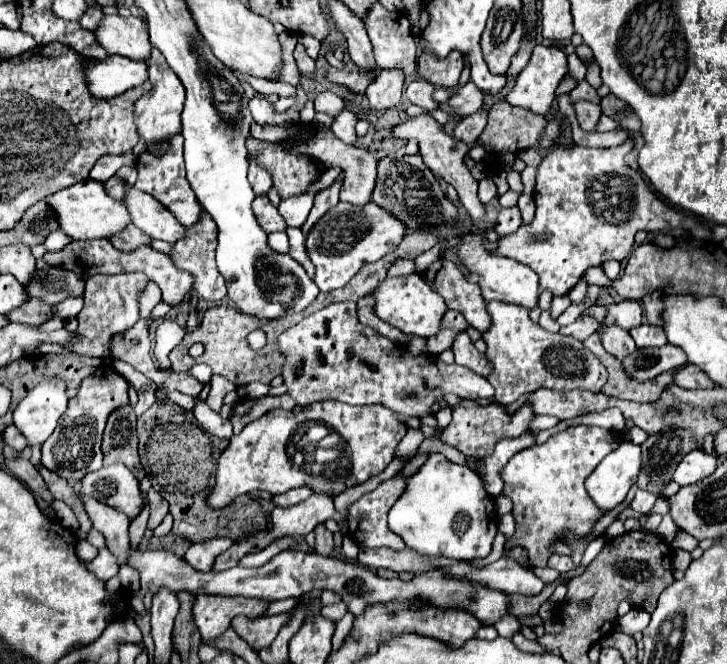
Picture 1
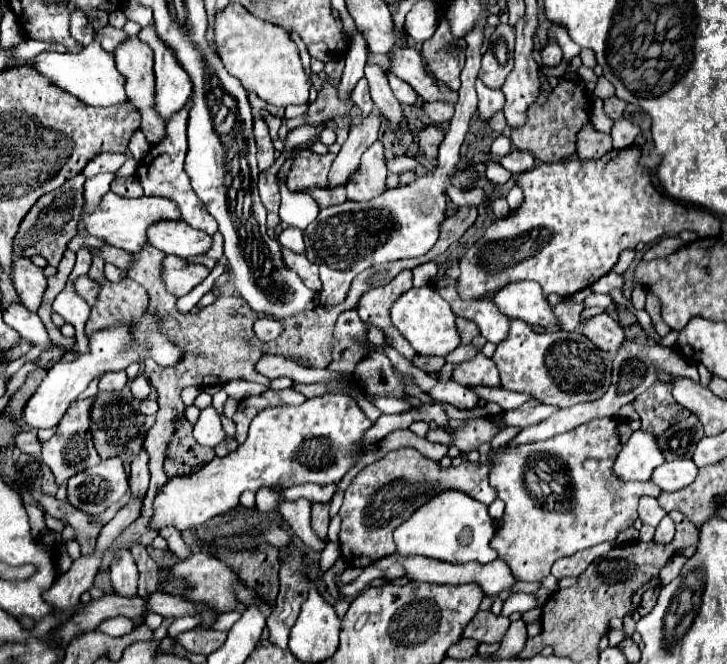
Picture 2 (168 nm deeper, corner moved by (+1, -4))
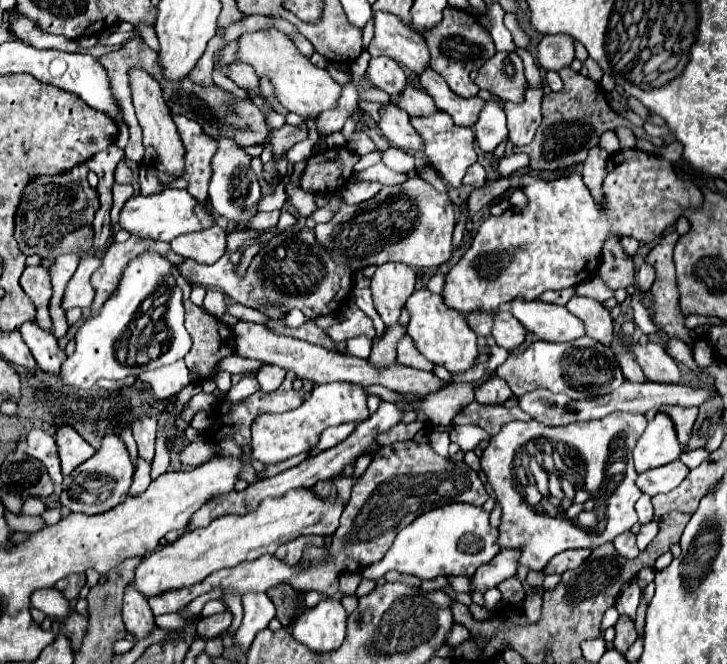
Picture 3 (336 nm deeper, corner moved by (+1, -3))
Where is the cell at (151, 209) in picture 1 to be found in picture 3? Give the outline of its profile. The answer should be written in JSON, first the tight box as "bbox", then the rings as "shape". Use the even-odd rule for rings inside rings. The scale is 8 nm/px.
{"bbox":[170,226,226,264],"shape":[[[212,226],[204,232],[184,234],[184,238],[172,240],[170,246],[184,258],[192,258],[202,264],[214,264],[226,250],[226,230],[222,230],[220,226]]]}

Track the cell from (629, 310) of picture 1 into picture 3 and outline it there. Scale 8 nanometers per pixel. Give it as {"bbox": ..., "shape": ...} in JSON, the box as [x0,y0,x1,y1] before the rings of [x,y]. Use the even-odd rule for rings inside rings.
{"bbox":[638,262,656,290],"shape":[[[644,262],[642,266],[640,266],[640,270],[638,270],[638,288],[642,288],[642,290],[646,290],[646,288],[650,288],[652,284],[654,284],[654,278],[656,278],[656,272],[654,272],[654,266],[652,264],[648,264],[648,262]]]}

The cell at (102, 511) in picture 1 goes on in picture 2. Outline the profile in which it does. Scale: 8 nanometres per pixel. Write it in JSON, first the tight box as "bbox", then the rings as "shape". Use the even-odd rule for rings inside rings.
{"bbox":[110,549,138,597],"shape":[[[118,549],[116,557],[110,565],[110,579],[112,587],[122,597],[134,597],[138,585],[138,569],[128,549]]]}

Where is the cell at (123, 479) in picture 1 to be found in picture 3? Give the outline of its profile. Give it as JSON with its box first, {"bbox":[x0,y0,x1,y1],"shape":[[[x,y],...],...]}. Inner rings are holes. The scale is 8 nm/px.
{"bbox":[60,434,134,514],"shape":[[[106,434],[98,452],[86,462],[82,462],[68,478],[64,478],[60,502],[70,512],[84,512],[84,514],[106,512],[126,498],[128,488],[132,484],[132,474],[134,474],[134,464],[128,456],[126,444],[120,440],[120,436]]]}

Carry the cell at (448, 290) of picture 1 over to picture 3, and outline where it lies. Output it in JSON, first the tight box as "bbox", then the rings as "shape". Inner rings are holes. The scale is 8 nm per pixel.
{"bbox":[492,310,528,352],"shape":[[[500,310],[494,316],[494,328],[492,328],[492,336],[496,338],[496,344],[506,348],[508,352],[518,348],[524,340],[526,340],[528,330],[512,316],[512,312],[508,310]]]}

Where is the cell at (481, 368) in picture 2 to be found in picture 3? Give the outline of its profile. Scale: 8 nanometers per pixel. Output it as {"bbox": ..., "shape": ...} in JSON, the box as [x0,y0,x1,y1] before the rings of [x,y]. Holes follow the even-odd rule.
{"bbox":[476,376,512,406],"shape":[[[492,376],[488,382],[484,382],[476,390],[476,402],[488,404],[488,406],[500,406],[500,404],[504,404],[510,398],[512,398],[512,390],[498,376]]]}

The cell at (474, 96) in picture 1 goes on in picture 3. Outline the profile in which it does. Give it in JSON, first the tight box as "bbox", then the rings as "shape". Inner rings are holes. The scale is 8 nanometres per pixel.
{"bbox":[394,84,438,116],"shape":[[[406,84],[404,90],[400,92],[400,96],[396,96],[394,106],[408,112],[410,116],[426,116],[426,114],[434,114],[438,108],[432,102],[432,98],[428,94],[424,94],[424,90]]]}

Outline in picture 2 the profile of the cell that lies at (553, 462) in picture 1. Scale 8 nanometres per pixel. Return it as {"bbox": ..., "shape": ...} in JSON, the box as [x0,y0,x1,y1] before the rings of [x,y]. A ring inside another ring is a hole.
{"bbox":[490,417,662,581],"shape":[[[614,417],[592,419],[592,423],[584,423],[548,441],[490,451],[490,483],[506,503],[502,527],[496,531],[492,547],[498,551],[498,557],[510,565],[518,581],[542,581],[550,575],[550,567],[556,559],[616,539],[620,531],[636,521],[638,499],[642,495],[662,493],[654,483],[616,483],[612,463],[620,451],[620,433],[618,423],[614,421]],[[544,455],[556,461],[570,481],[572,497],[566,511],[548,511],[526,487],[526,465],[530,465],[532,459],[544,459]]]}

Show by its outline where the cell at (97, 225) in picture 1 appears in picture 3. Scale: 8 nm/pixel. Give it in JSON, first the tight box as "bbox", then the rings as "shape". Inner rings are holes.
{"bbox":[120,190,216,242],"shape":[[[164,190],[154,196],[132,196],[122,212],[120,212],[120,226],[128,230],[130,234],[140,234],[140,238],[152,238],[152,240],[164,240],[170,242],[182,234],[208,230],[216,220],[212,218],[208,204],[196,200],[186,190]]]}

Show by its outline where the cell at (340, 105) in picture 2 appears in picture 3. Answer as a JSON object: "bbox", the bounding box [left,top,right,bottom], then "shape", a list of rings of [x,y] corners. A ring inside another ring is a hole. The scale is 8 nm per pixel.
{"bbox":[262,124,306,156],"shape":[[[284,124],[280,130],[270,130],[270,134],[268,134],[268,138],[264,140],[264,144],[262,146],[268,146],[268,144],[272,144],[272,154],[274,156],[280,156],[280,154],[286,154],[296,142],[302,142],[302,140],[306,140],[306,130],[292,130],[292,126],[288,126],[288,124]]]}

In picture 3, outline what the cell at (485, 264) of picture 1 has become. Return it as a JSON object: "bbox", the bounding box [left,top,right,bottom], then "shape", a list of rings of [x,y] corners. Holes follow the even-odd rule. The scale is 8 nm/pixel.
{"bbox":[510,298,586,342],"shape":[[[516,298],[510,302],[510,312],[538,338],[538,340],[546,340],[546,342],[572,342],[580,336],[586,334],[584,324],[580,322],[580,318],[576,318],[572,312],[566,310],[566,306],[556,306],[556,304],[546,304],[540,300],[522,300]]]}

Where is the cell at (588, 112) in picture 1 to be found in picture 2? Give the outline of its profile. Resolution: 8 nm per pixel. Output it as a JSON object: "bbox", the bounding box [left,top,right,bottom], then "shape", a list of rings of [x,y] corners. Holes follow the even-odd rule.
{"bbox":[576,121,612,159],"shape":[[[588,121],[578,133],[576,147],[578,147],[576,155],[580,159],[598,159],[598,157],[606,155],[608,151],[612,151],[612,137],[610,137],[610,133],[596,131],[592,121]]]}

